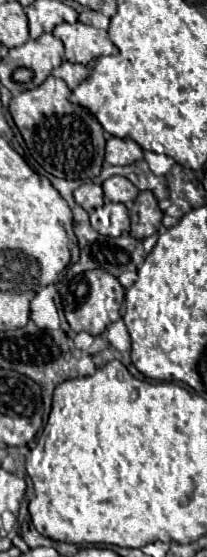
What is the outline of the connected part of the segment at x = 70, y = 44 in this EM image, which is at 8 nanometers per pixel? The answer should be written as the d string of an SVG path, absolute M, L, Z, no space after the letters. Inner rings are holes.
M82 22L58 24L54 28L54 36L64 42L68 62L90 64L98 56L118 54L118 48L110 42L106 30Z

